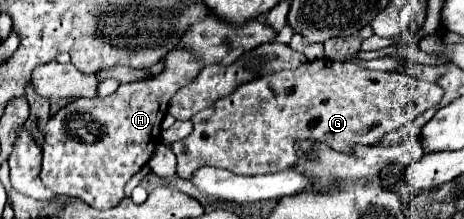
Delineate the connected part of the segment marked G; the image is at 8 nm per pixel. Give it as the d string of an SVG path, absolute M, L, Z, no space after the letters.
M317 59L307 61L307 65L301 65L293 71L281 71L265 75L257 81L249 81L241 85L235 93L215 101L209 109L203 109L201 113L191 117L193 133L187 139L173 143L171 149L177 155L177 173L183 179L187 179L193 173L193 169L201 165L223 167L237 175L277 173L293 165L293 161L297 161L297 153L293 147L297 141L303 145L303 149L309 149L313 141L323 141L337 151L351 151L355 143L377 145L385 133L413 121L419 113L435 107L441 99L443 89L437 83L417 83L415 77L409 77L399 71L369 71L353 63Z

